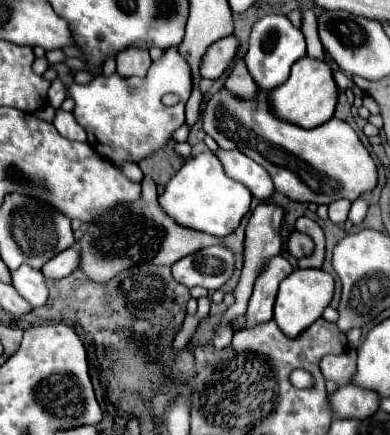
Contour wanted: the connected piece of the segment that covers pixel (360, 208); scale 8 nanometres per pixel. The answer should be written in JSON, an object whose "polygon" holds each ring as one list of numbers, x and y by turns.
{"polygon":[[362,198,352,202,352,216,350,216,352,224,360,224,364,220,364,216,366,216,366,210,368,210,368,204]]}

